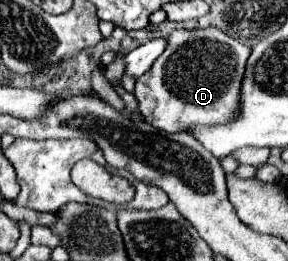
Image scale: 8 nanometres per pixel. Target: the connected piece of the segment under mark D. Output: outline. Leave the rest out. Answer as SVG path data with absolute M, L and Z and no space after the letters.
M217 28L205 30L173 30L165 52L155 60L151 70L135 82L135 98L139 112L145 122L165 132L183 132L189 130L189 124L223 124L237 112L237 92L241 88L241 76L245 72L245 62L251 48L239 40L223 34Z

